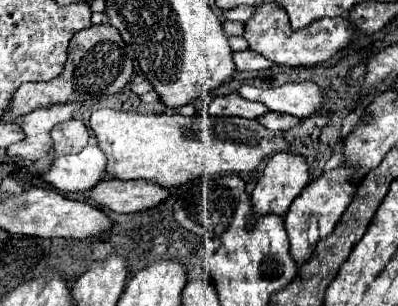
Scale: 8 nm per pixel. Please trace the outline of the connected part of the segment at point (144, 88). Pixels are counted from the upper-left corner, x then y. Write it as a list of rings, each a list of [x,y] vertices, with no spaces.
[[[139,73],[139,75],[131,81],[131,85],[129,85],[129,87],[131,87],[131,91],[133,91],[133,93],[137,93],[137,95],[149,93],[149,91],[153,89],[153,87],[151,87],[151,83],[147,81],[147,77],[145,77],[143,73]]]

